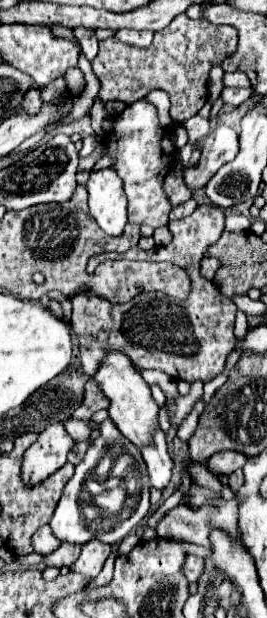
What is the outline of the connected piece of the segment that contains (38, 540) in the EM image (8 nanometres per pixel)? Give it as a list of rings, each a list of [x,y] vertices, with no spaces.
[[[45,524],[43,528],[39,528],[39,530],[35,532],[35,536],[33,536],[33,548],[35,548],[35,552],[39,552],[39,554],[49,554],[49,552],[57,550],[59,544],[61,544],[61,540],[57,540],[57,538],[53,536],[53,530],[49,528],[49,524]]]

